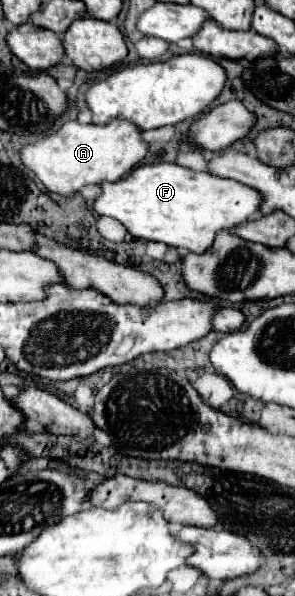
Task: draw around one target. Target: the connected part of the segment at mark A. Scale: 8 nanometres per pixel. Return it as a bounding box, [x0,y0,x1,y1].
[21,119,147,195]

